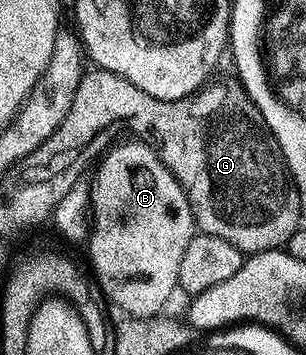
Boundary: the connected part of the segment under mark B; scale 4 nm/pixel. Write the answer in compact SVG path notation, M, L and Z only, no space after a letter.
M132 139L129 145L120 145L117 149L109 148L103 154L102 160L96 179L91 180L91 211L92 215L92 238L88 241L88 257L92 260L92 269L96 272L95 284L98 286L101 294L107 300L112 300L124 315L131 317L152 317L156 314L163 314L166 307L164 304L172 297L172 292L177 292L180 280L178 279L178 267L182 267L182 254L186 251L186 247L190 247L190 239L195 237L198 230L196 228L196 220L192 214L190 203L186 199L186 191L182 191L182 187L178 183L178 179L174 179L174 175L160 161L160 155L155 153L149 145L141 143L139 140Z

